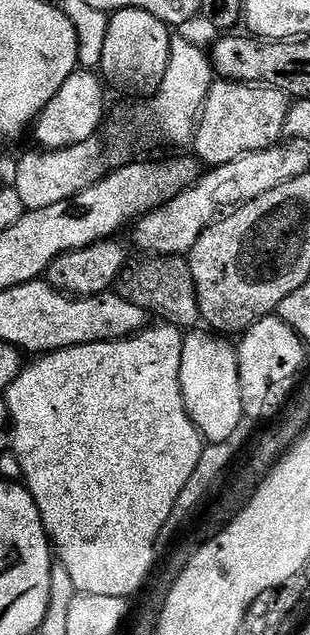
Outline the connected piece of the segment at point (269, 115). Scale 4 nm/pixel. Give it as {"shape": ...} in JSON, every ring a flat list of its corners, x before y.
{"shape":[[216,80,211,83,203,113,195,127,194,153,206,165,208,162,208,167,214,168,229,164,234,158,252,154,255,150,267,150,285,134,288,109,288,95,273,86]]}

